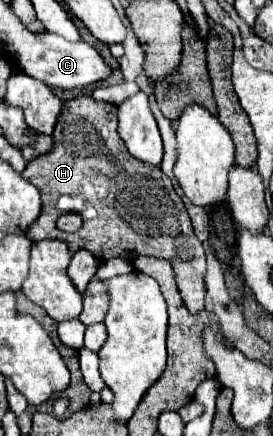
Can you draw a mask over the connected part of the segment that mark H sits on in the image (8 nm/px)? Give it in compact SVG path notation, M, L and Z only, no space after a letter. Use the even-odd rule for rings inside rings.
M84 95L64 101L52 133L54 147L34 157L22 173L42 195L42 213L26 235L30 241L62 239L72 253L86 249L100 261L112 257L134 261L140 255L168 259L186 309L200 313L206 305L206 257L192 231L188 211L160 167L140 163L128 153L116 125L116 105L112 103ZM64 213L82 215L84 227L76 233L60 231L56 219Z

